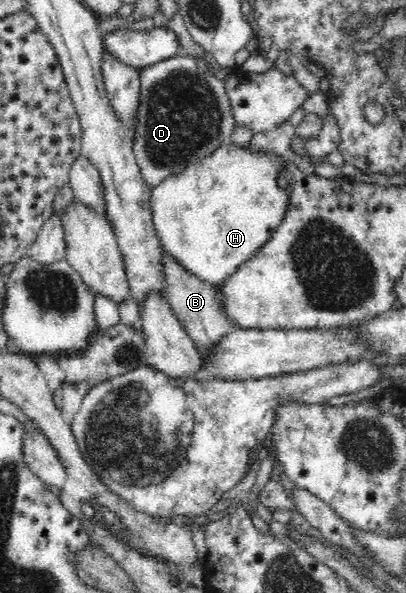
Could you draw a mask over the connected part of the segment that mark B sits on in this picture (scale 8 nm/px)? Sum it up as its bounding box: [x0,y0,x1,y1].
[162,248,232,357]

